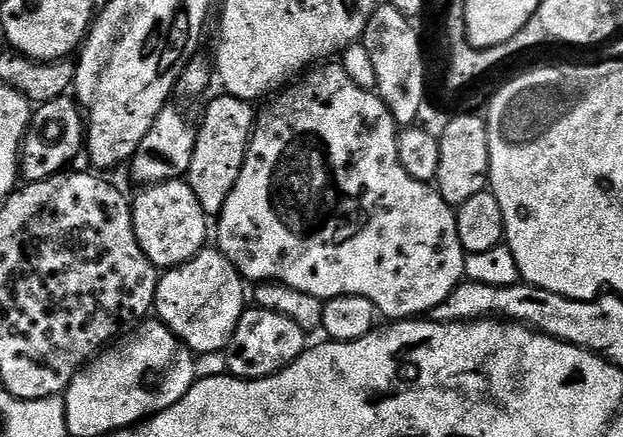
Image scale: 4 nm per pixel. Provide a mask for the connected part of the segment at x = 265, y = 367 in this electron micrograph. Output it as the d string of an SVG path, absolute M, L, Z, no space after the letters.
M257 305L251 306L242 312L230 345L224 352L225 370L238 379L266 379L278 371L283 371L292 361L301 357L308 347L306 339L307 332L302 331L296 321L280 313L266 311Z

